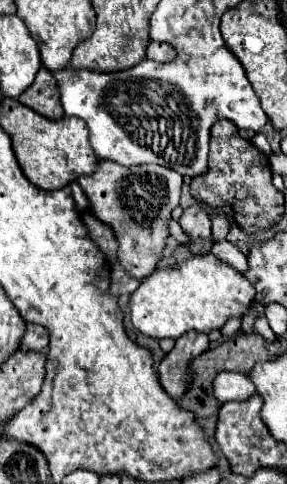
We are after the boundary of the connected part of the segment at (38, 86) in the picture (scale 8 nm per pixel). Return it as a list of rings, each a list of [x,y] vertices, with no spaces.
[[[41,67],[35,81],[19,95],[19,103],[45,115],[47,119],[61,119],[63,109],[59,107],[59,91],[55,91],[55,77],[47,67]]]

